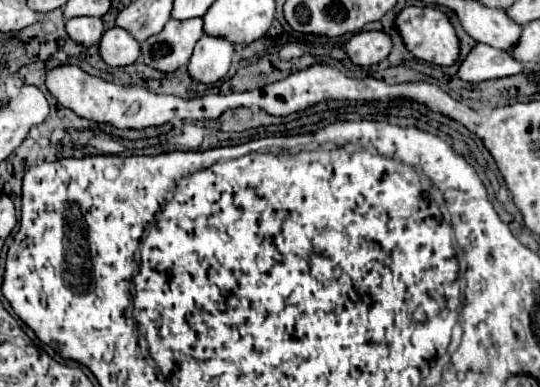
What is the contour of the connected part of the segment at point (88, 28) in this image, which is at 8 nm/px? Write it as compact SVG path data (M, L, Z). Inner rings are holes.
M74 17L66 21L66 33L80 45L94 45L102 39L104 27L100 17Z

